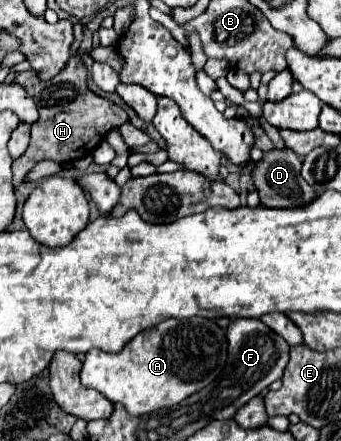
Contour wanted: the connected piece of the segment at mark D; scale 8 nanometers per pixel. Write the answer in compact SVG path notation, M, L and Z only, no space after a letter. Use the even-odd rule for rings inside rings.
M289 147L271 149L271 151L263 153L263 159L255 163L251 177L253 177L255 189L259 193L259 199L265 207L279 207L279 209L281 207L299 207L299 205L313 201L313 197L315 197L313 187L307 185L305 179L301 177L301 159Z

